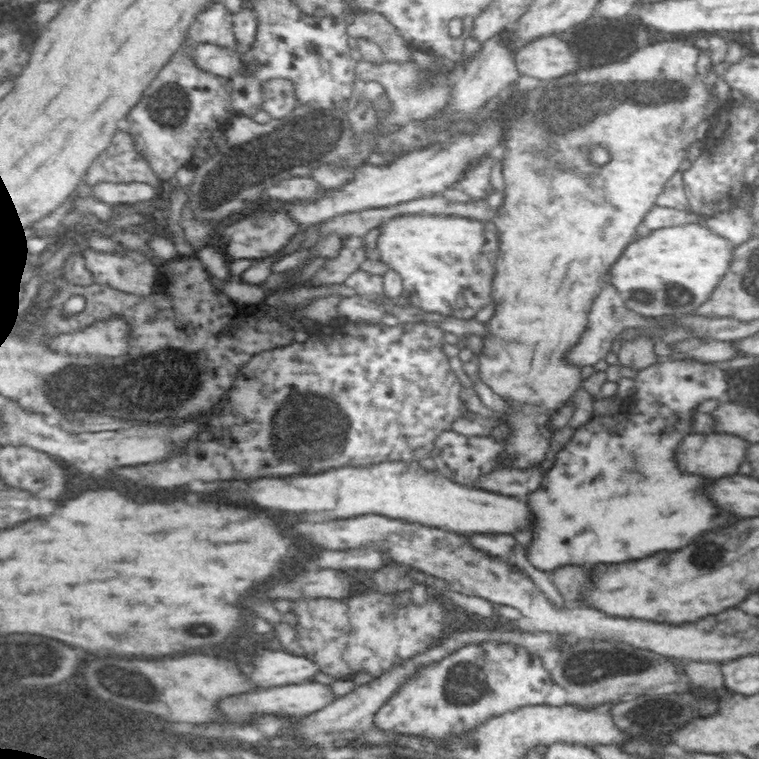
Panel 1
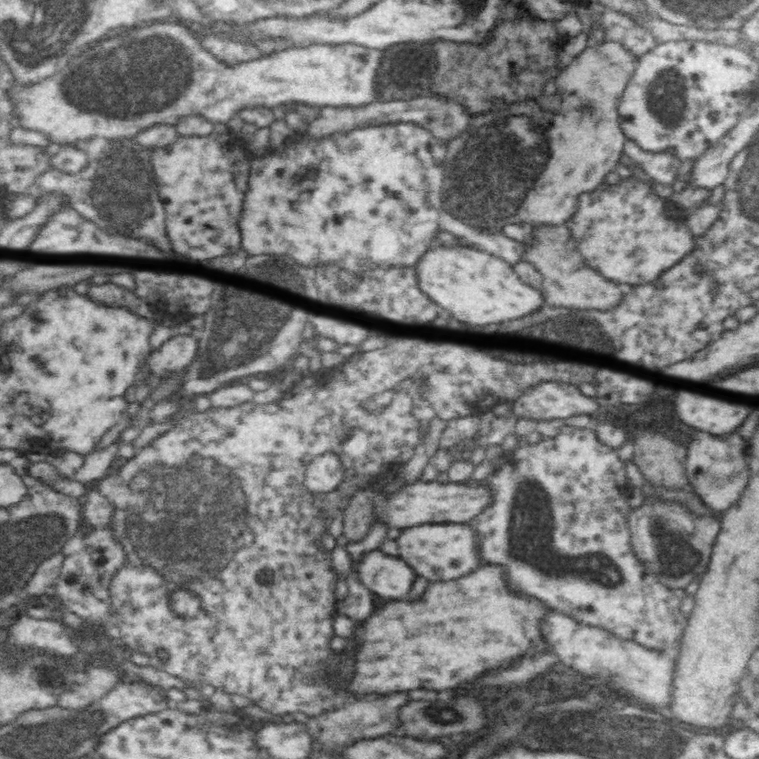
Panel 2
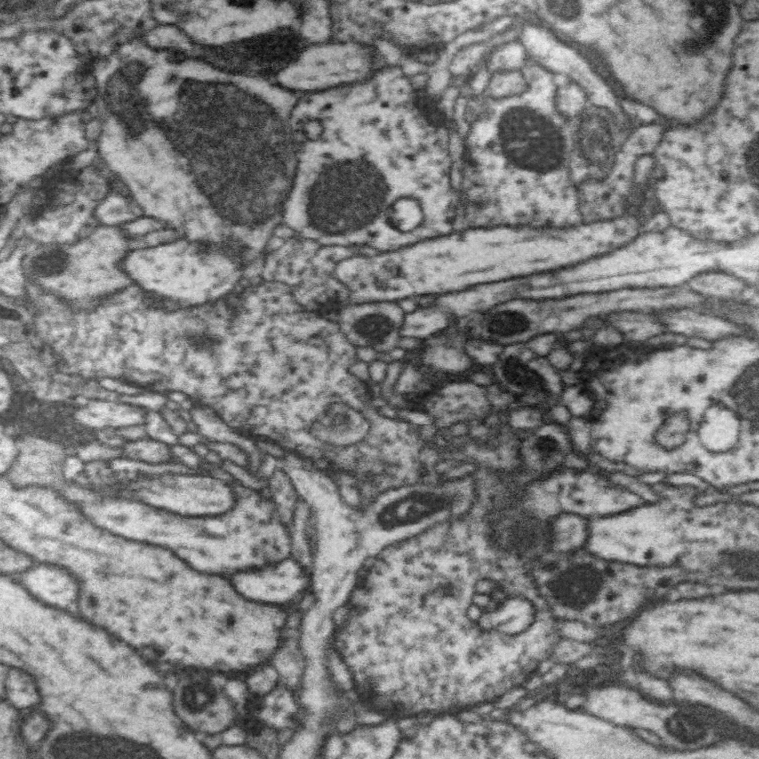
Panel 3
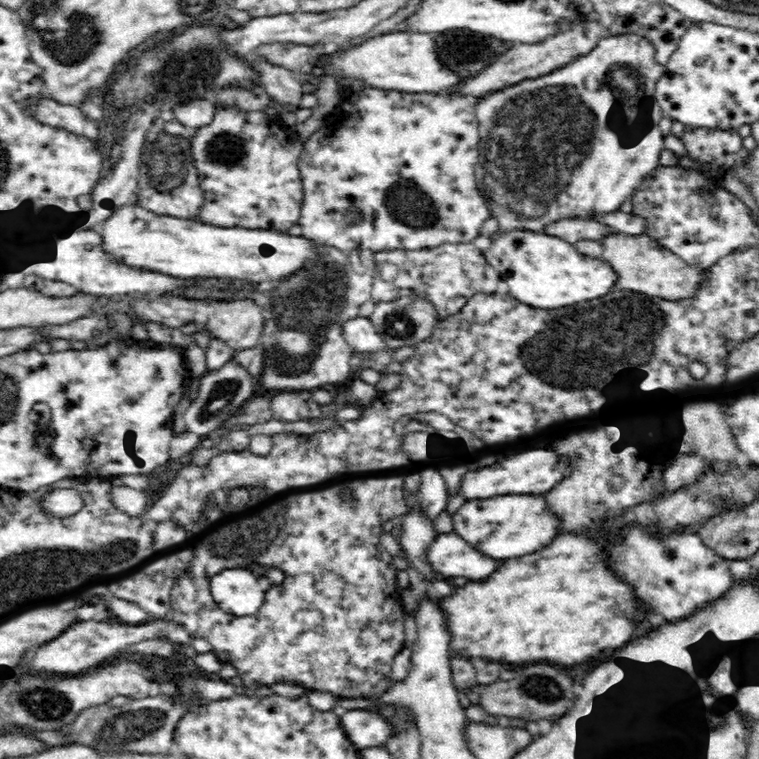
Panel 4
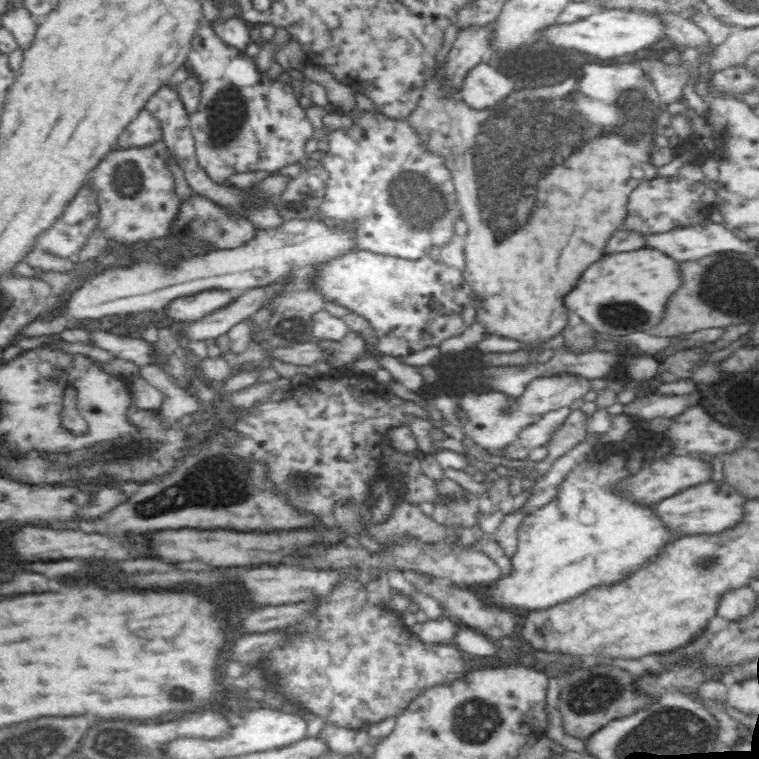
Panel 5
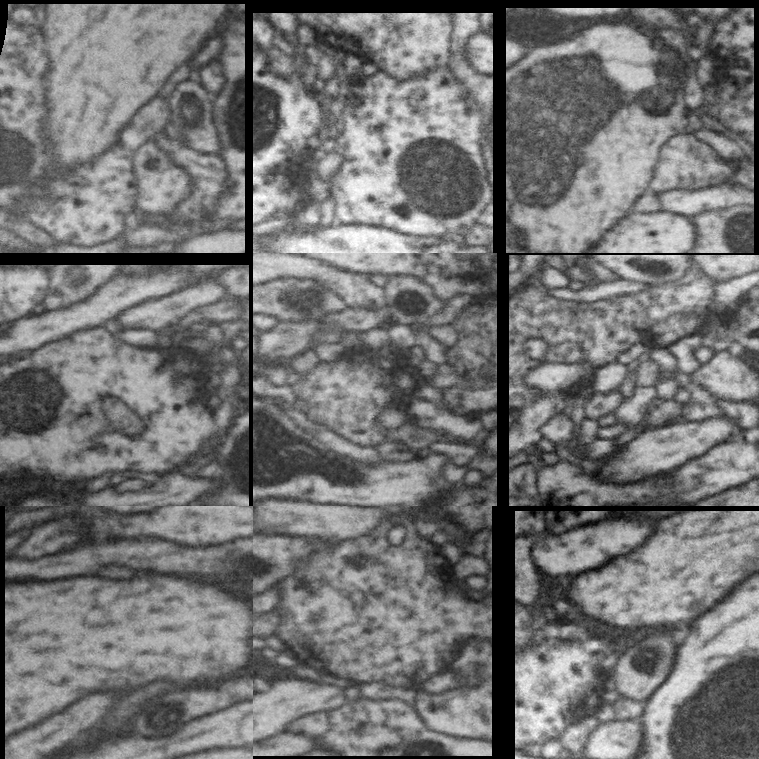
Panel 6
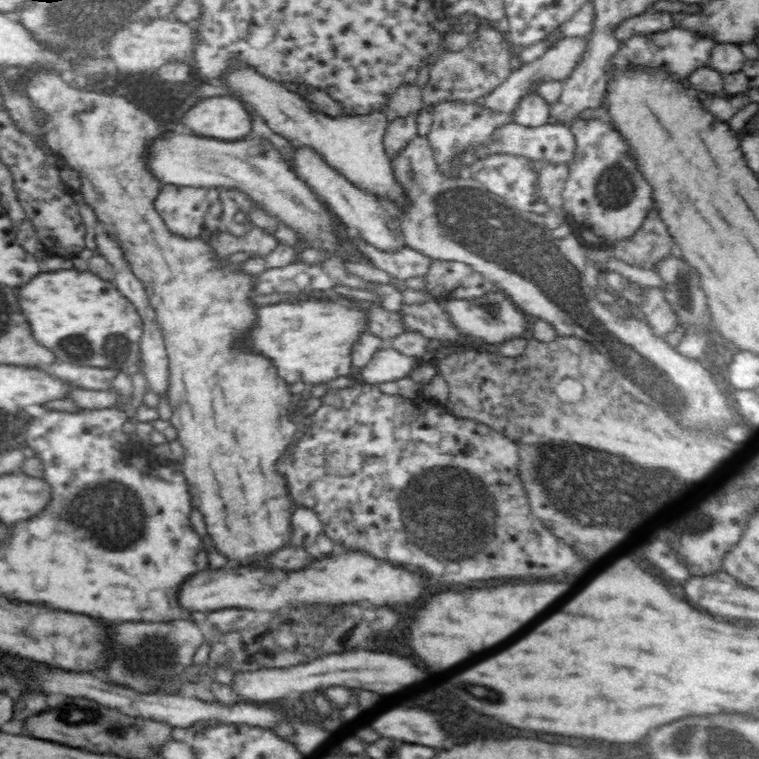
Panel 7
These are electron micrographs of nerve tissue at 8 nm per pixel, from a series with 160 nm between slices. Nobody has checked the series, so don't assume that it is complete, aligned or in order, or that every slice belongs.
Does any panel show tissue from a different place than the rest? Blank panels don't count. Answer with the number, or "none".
none

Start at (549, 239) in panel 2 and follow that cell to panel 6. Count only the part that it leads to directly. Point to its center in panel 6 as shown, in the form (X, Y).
(734, 243)

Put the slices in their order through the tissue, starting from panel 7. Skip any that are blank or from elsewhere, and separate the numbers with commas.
7, 1, 5, 6, 3, 4, 2

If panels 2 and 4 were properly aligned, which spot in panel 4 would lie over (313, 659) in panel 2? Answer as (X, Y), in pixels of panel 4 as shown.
(367, 636)

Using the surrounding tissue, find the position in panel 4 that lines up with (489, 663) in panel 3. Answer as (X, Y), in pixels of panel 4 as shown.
(264, 647)

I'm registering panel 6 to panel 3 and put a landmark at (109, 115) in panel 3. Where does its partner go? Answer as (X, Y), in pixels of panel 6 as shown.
(677, 78)

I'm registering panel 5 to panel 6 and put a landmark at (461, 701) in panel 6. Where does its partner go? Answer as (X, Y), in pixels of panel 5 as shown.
(411, 738)

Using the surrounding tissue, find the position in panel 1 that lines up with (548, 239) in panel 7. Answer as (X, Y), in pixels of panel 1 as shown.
(229, 156)

